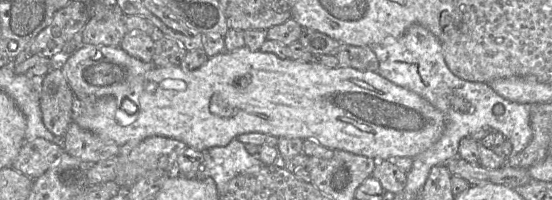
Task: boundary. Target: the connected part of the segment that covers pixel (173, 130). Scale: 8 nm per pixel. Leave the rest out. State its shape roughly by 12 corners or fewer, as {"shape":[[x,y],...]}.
{"shape":[[246,46],[154,67],[137,119],[75,97],[120,147],[240,134],[377,161],[418,156],[441,111],[378,72]]}

